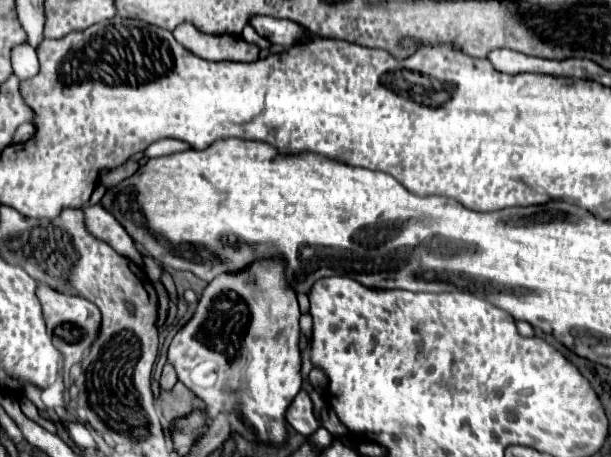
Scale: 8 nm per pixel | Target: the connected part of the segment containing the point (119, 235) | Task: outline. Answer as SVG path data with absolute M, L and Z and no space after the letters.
M102 204L82 208L85 215L86 228L96 238L108 242L114 250L118 250L122 256L134 260L136 264L142 264L142 256L134 246L134 240L128 236L128 232L118 224L118 220L102 208Z

